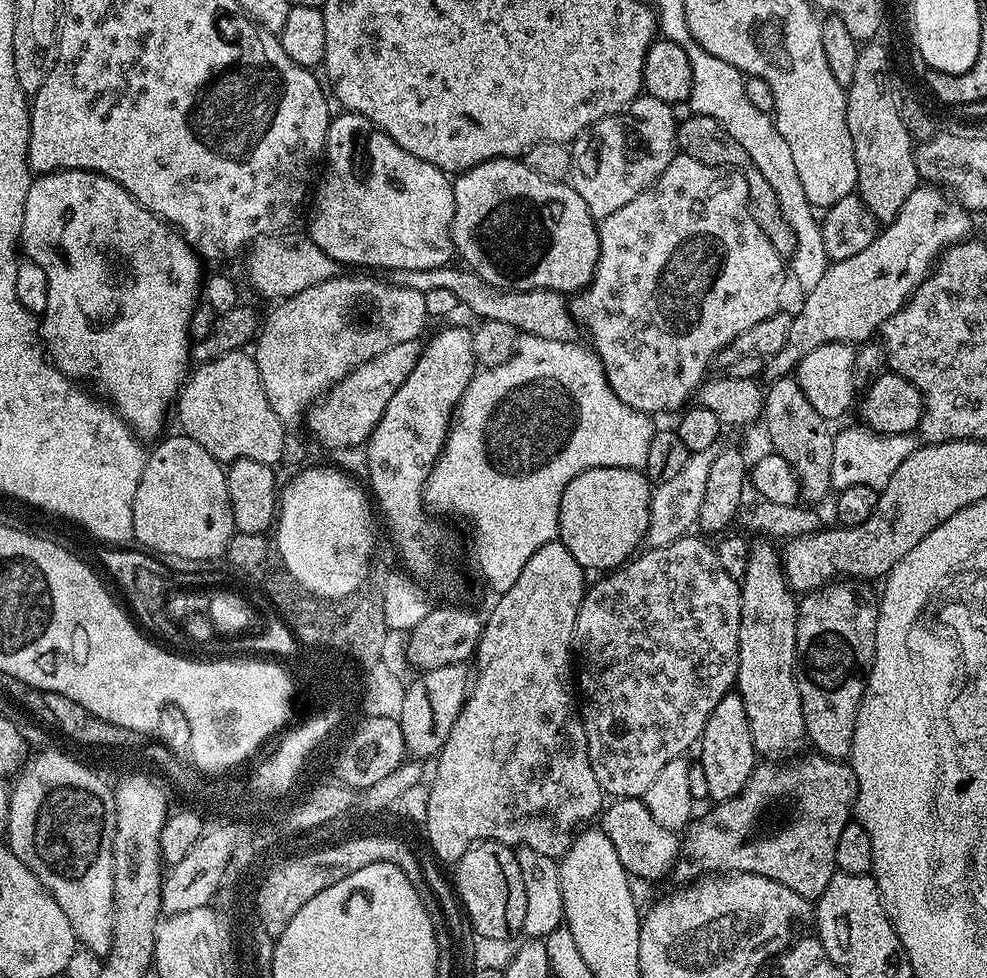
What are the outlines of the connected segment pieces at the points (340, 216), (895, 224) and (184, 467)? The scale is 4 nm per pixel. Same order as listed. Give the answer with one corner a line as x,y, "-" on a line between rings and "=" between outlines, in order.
347,110
339,113
341,116
333,115
328,126
328,142
326,145
326,161
328,169
324,172
324,181
320,184
320,189
315,189
316,209
312,212
312,229
310,235
315,244
330,258
336,260
337,265
357,264
360,268
380,268
387,270
397,268
398,270
430,270
431,268
441,268
442,265
449,263
453,259
454,249
452,246
452,223
454,222
454,194
452,193
452,180
441,170
435,168
430,162
402,150
398,142
394,142
386,133
381,132
376,125
368,121
365,116
358,112
=
917,186
885,232
883,229
868,247
853,257
833,261
821,281
805,293
799,312
793,315
786,346
765,359
763,379
768,382
785,379
818,346
859,344
875,332
877,335
884,323
912,299
916,287
931,276
944,251
969,235
968,219
968,209
956,203
945,189
=
183,434
175,435
165,435
159,441
161,444
153,452
151,449
147,453
142,478
134,494
132,535
137,545
164,558
177,556
180,560
216,560
220,556
221,559
227,553
230,538
236,532
225,465
202,450
202,446
194,442
194,438

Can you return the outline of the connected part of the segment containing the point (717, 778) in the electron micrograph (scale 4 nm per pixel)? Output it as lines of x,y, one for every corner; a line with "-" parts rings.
727,692
718,702
718,706
714,706
714,714
710,714
698,741
699,752
698,763
706,774
709,791
707,799
719,802
738,795
758,763
758,753
750,734
750,722
746,718
746,706
739,692

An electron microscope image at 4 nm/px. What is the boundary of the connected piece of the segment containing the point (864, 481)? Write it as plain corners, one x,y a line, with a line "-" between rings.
867,426
848,428
845,432
837,431
833,435
834,458
830,465
830,482
833,489
839,490
846,486
870,486
882,489
890,482
890,474
910,458
910,454
918,446
918,440
912,434
886,434
873,432

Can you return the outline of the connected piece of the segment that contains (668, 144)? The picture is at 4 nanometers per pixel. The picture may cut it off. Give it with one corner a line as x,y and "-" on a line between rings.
647,94
637,96
634,103
616,116
607,116
592,125
588,131
576,137
571,145
572,174
570,183
572,189
579,194
582,202
590,210
593,218
603,218
614,214
614,210
622,210
630,198
642,194
666,170
666,166
677,155
676,129
678,125
672,105

